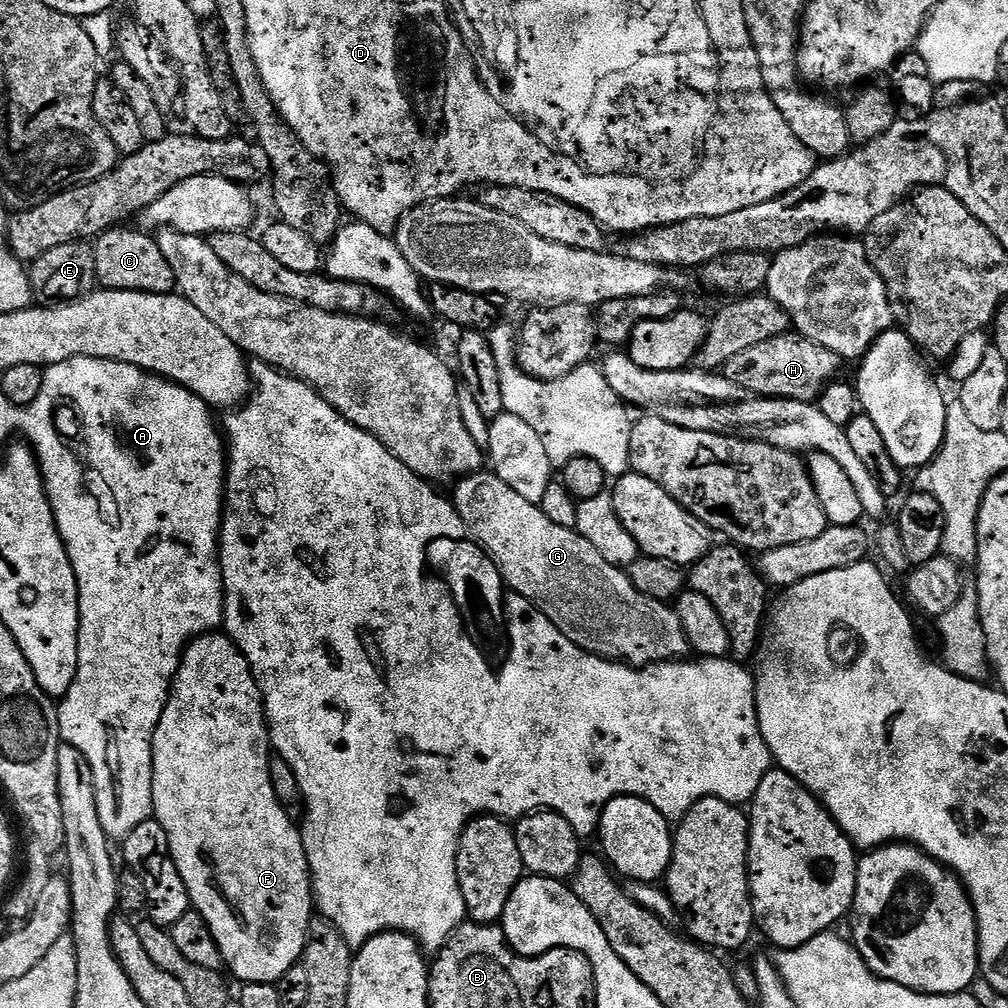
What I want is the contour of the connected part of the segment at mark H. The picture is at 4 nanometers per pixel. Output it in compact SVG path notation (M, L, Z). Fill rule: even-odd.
M785 334L769 338L766 342L758 342L758 346L750 346L750 350L742 350L742 354L726 362L722 375L734 382L734 386L742 386L742 390L750 390L755 396L810 404L819 401L826 385L839 377L836 375L840 367L840 356L826 350L826 346L818 346L818 342L807 340L799 334Z

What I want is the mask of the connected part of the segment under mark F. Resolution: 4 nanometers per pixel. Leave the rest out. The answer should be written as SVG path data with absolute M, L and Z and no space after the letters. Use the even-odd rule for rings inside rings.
M224 634L197 636L180 658L180 669L172 679L172 691L162 710L162 718L154 730L152 739L152 811L154 819L166 830L168 849L172 855L174 866L178 866L178 874L182 874L182 882L186 882L188 899L191 907L202 918L206 918L206 926L210 926L210 934L214 934L214 942L218 942L220 953L224 959L224 968L232 971L240 979L241 985L262 982L276 984L291 968L301 963L304 948L308 945L308 927L314 919L314 901L312 899L312 877L308 874L306 850L301 829L282 810L278 798L274 798L274 786L270 782L270 741L268 738L268 722L264 718L264 697L260 695L260 687L248 665L248 659L237 650L236 645Z

